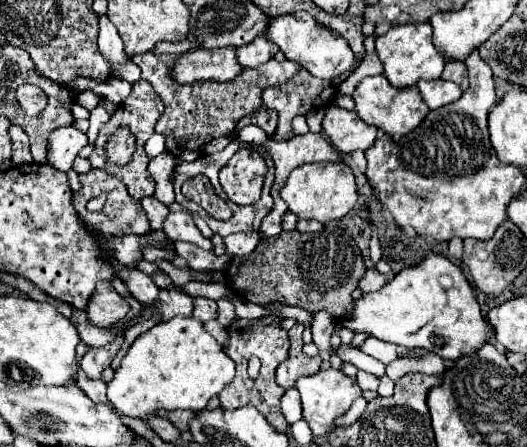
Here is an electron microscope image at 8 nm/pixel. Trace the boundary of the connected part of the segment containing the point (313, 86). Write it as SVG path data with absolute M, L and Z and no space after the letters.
M302 69L296 77L292 77L282 87L270 87L262 93L262 101L268 109L274 109L278 113L278 127L274 131L276 141L286 141L294 137L290 121L296 115L306 115L314 107L328 107L330 99L336 95L336 87L344 81L344 77L338 77L338 81L322 81L312 77L306 69Z

